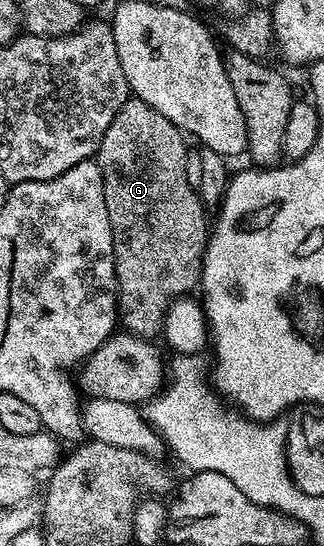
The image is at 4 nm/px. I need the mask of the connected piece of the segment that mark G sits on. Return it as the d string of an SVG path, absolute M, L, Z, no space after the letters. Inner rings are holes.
M130 98L125 101L125 104L119 110L119 114L115 114L111 126L107 126L107 134L103 134L101 146L95 153L95 159L101 165L101 173L105 175L105 201L107 202L107 214L111 222L111 230L113 231L113 265L117 271L118 291L117 315L120 327L126 333L134 336L156 337L156 332L158 335L162 331L163 325L167 320L167 317L165 317L165 307L176 296L181 296L184 292L191 291L192 288L196 289L201 278L201 262L205 254L205 245L209 243L211 228L205 225L205 212L207 212L207 208L201 202L200 191L193 188L191 183L187 182L187 170L185 169L187 146L185 146L184 139L186 140L186 137L181 129L176 128L167 118L163 118L163 114L159 114L159 110L147 106L147 102Z

